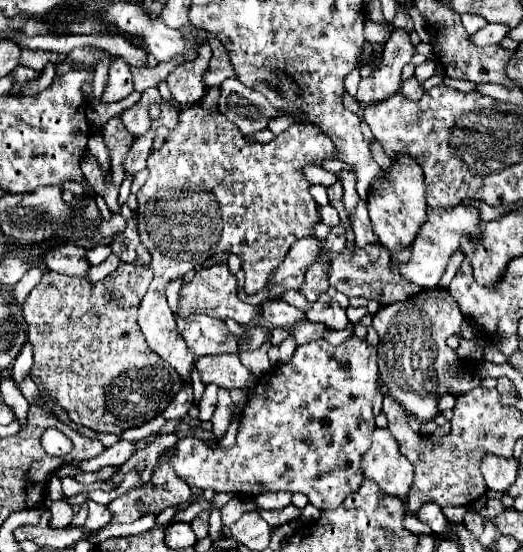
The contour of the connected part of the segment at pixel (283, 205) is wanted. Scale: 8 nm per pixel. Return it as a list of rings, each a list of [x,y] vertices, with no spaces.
[[[199,104],[189,108],[179,108],[179,124],[167,136],[165,144],[159,150],[153,150],[147,158],[149,178],[137,192],[137,228],[141,242],[151,254],[153,280],[147,294],[139,304],[139,328],[145,336],[145,342],[151,352],[161,356],[171,368],[177,370],[185,386],[191,384],[191,372],[195,368],[195,354],[185,346],[178,334],[176,321],[165,321],[164,317],[174,317],[169,308],[165,288],[177,276],[187,274],[189,270],[201,266],[207,258],[219,252],[233,252],[243,258],[245,272],[245,292],[255,294],[265,286],[269,272],[281,264],[285,252],[299,238],[315,236],[315,224],[321,222],[317,202],[309,194],[309,182],[303,176],[305,164],[323,164],[325,158],[331,158],[333,142],[313,124],[293,124],[287,132],[279,134],[275,140],[261,144],[251,142],[243,132],[231,124],[217,108],[203,108]]]

